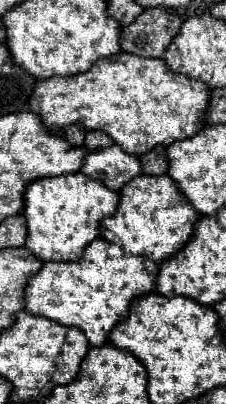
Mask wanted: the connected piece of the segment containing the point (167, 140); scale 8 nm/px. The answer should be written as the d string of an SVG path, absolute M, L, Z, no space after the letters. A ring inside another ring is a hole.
M116 53L112 57L98 59L92 69L70 77L38 79L32 97L28 99L30 111L42 117L44 127L62 127L80 123L86 129L100 129L108 133L126 153L142 155L154 145L172 145L174 141L192 137L202 129L202 117L210 99L210 89L198 81L190 81L186 75L176 75L166 69L162 59L144 59L130 53Z

